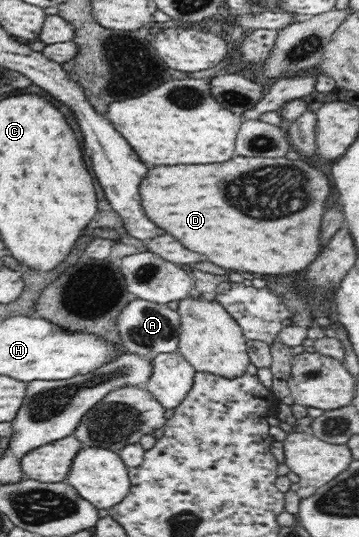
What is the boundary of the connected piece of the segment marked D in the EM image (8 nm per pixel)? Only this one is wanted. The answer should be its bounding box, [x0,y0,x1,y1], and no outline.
[139,156,331,276]

